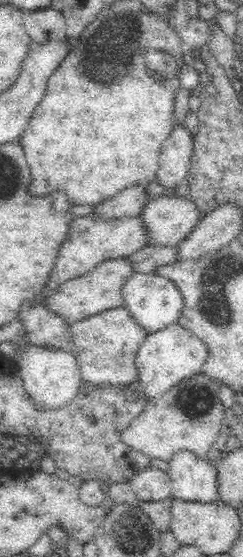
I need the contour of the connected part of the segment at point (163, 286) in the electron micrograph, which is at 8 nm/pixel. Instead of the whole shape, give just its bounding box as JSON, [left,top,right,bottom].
[123,271,185,331]

